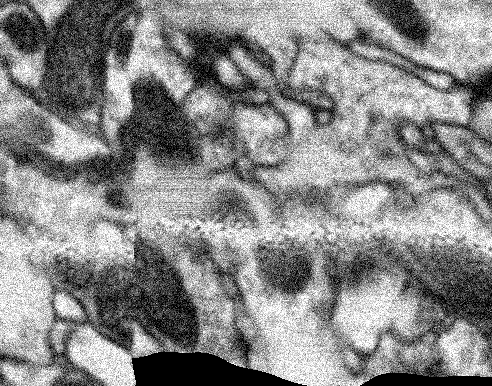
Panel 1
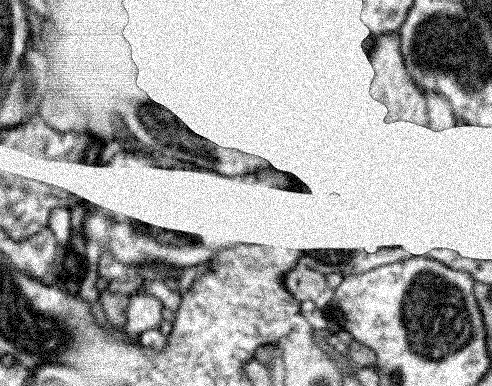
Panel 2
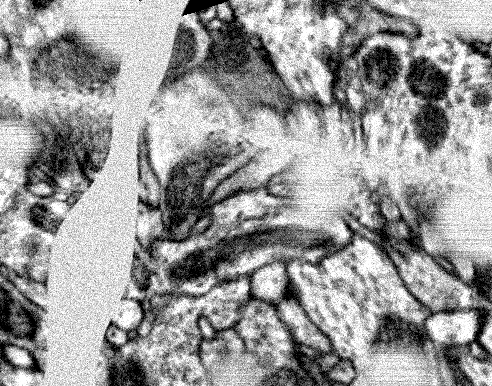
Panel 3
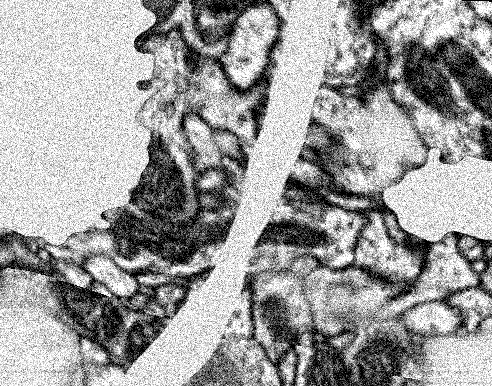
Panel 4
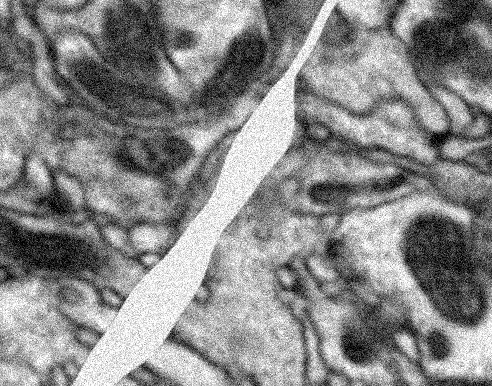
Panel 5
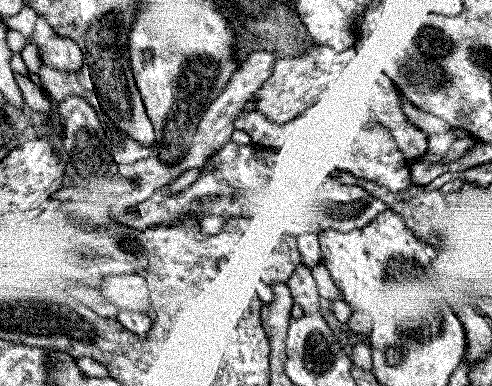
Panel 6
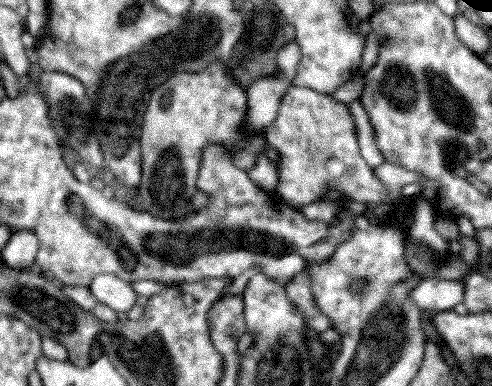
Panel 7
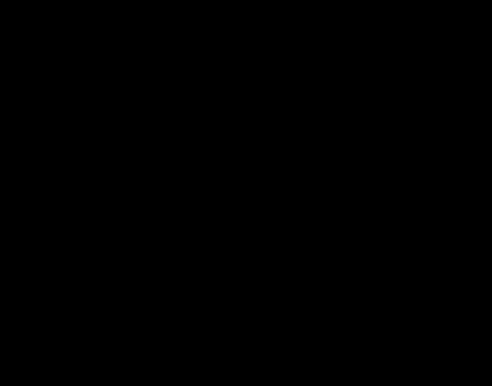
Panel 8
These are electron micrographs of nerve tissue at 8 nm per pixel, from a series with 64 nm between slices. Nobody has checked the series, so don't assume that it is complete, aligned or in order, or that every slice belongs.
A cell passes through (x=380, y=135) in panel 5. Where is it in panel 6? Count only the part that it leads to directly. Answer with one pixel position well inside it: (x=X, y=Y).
(x=366, y=153)

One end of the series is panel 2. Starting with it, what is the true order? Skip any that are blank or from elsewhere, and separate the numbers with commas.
2, 5, 6, 3, 7, 4, 1

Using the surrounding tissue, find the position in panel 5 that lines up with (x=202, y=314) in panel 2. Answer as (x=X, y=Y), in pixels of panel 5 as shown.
(x=222, y=256)

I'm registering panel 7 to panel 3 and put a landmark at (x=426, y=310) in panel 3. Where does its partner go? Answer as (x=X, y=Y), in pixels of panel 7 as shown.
(x=421, y=280)

